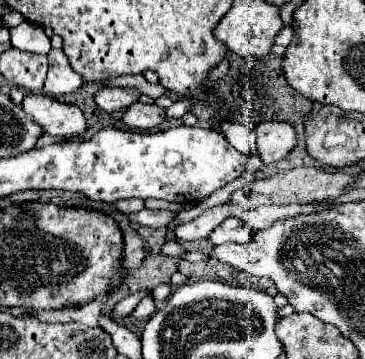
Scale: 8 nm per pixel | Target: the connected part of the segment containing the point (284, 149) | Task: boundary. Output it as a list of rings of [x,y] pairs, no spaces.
[[[262,121],[256,125],[258,155],[264,163],[280,161],[296,145],[294,127],[282,121]]]

